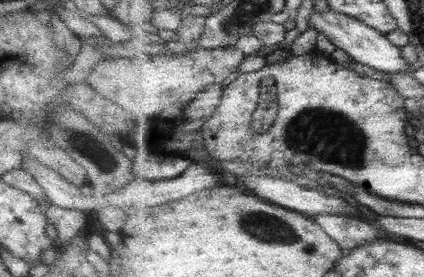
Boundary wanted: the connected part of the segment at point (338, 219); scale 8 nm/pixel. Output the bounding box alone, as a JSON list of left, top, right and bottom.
[313,214,390,254]

